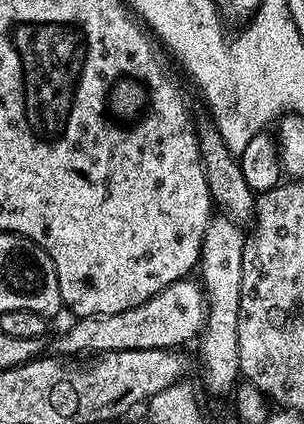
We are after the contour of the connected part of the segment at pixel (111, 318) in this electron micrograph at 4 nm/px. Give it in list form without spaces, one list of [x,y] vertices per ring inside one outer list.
[[[185,277],[171,283],[162,293],[150,297],[126,313],[113,315],[86,315],[77,318],[56,339],[55,354],[60,357],[80,355],[83,351],[103,353],[125,351],[126,349],[180,349],[183,343],[197,338],[204,329],[204,319],[208,316],[208,304],[204,288],[199,282]]]

